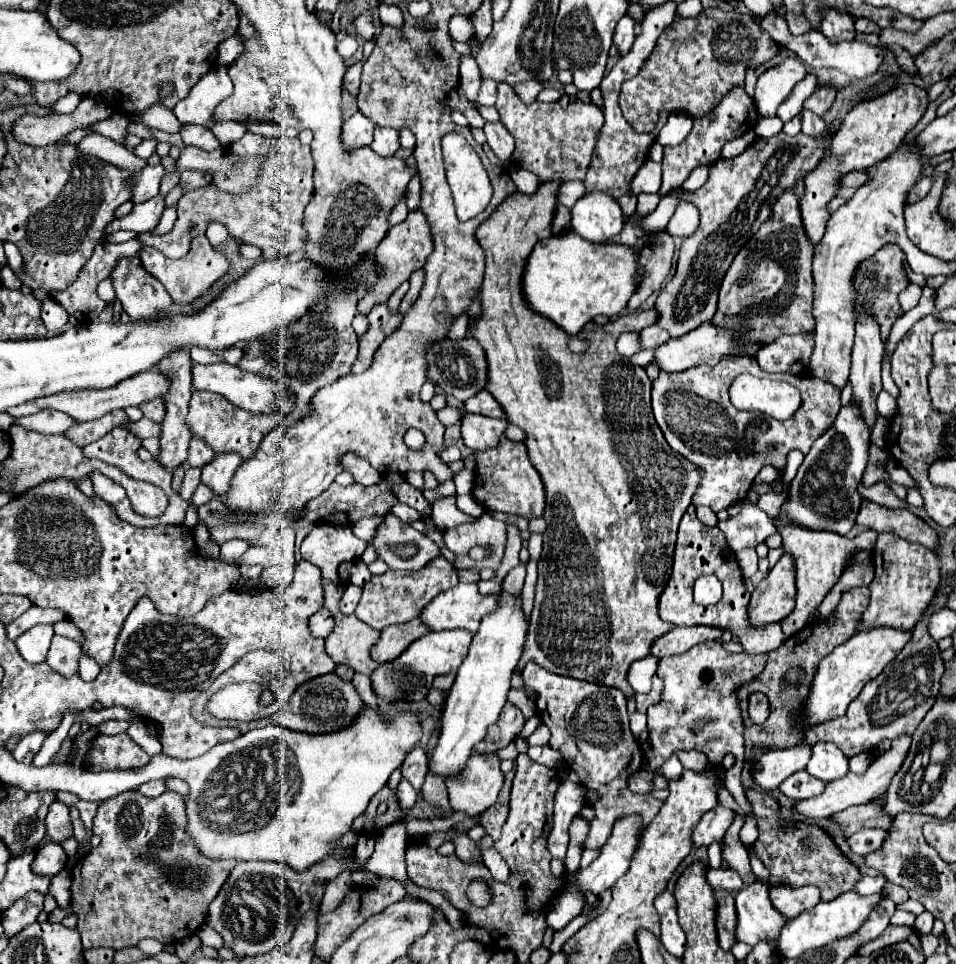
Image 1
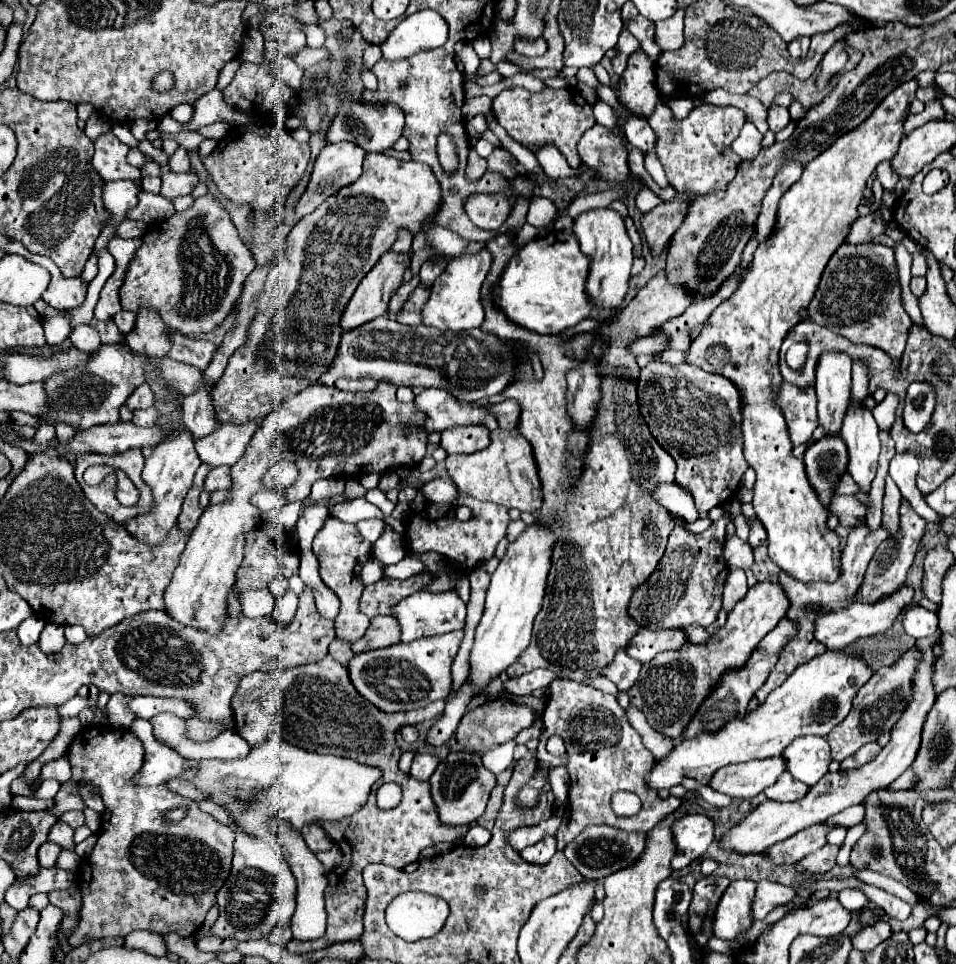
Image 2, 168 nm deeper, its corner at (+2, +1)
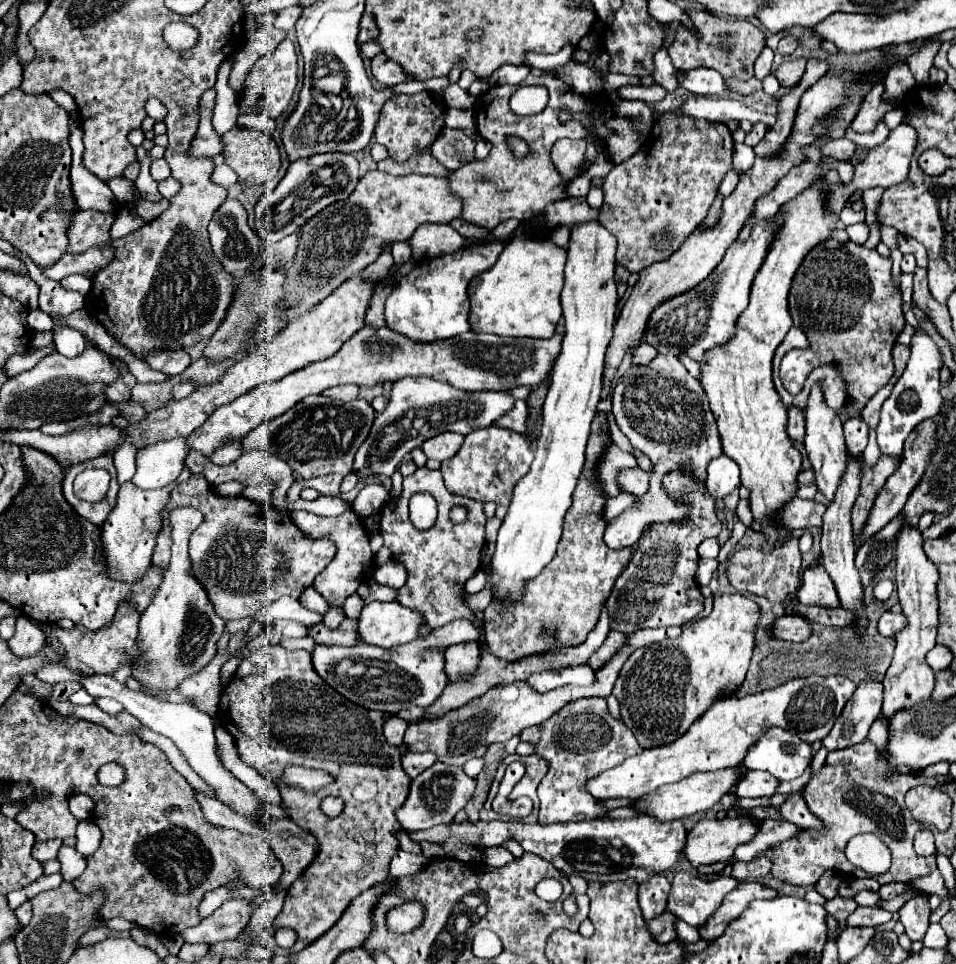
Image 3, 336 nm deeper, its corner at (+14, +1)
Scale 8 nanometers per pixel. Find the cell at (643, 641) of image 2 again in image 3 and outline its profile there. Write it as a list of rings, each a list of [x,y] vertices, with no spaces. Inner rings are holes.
[[[611,630],[609,636],[607,636],[607,640],[603,642],[603,646],[599,648],[599,652],[595,652],[595,654],[589,658],[589,666],[591,666],[593,670],[601,668],[603,664],[607,664],[607,662],[609,662],[621,648],[625,648],[625,646],[627,646],[627,634]]]

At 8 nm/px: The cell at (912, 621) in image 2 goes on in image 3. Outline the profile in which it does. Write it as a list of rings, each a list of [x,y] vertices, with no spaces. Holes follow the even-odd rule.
[[[887,610],[879,618],[879,634],[887,636],[887,638],[893,638],[893,636],[897,636],[905,628],[905,624],[907,624],[907,616],[903,612]]]

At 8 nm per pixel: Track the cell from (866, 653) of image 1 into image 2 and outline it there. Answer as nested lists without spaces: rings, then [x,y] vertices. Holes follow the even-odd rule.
[[[825,652],[821,656],[815,656],[813,660],[801,664],[779,688],[775,688],[767,700],[763,704],[759,704],[755,710],[751,710],[745,718],[737,718],[729,724],[725,724],[725,728],[717,730],[717,732],[699,732],[695,738],[689,740],[677,740],[675,746],[671,748],[671,752],[663,758],[657,760],[653,770],[647,774],[647,786],[651,790],[661,790],[661,788],[671,788],[671,786],[679,786],[683,782],[683,778],[693,778],[699,784],[707,784],[711,780],[711,776],[729,764],[741,764],[741,762],[749,762],[749,760],[763,760],[769,756],[779,756],[783,752],[783,748],[799,738],[799,736],[821,736],[825,738],[839,722],[845,720],[845,716],[851,710],[851,702],[857,696],[859,688],[871,678],[871,668],[863,662],[857,660],[851,654],[843,654],[843,652]]]

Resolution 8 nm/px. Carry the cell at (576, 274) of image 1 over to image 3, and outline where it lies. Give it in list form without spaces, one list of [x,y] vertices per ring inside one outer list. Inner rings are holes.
[[[513,238],[501,252],[495,266],[473,280],[471,292],[471,312],[469,322],[473,332],[481,334],[497,334],[511,338],[549,338],[555,332],[555,326],[561,318],[561,284],[563,284],[563,268],[565,268],[565,248],[555,246],[547,238]]]

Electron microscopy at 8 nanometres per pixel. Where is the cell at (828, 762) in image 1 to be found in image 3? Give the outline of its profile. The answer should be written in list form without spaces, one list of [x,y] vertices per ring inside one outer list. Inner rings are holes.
[[[771,728],[743,764],[749,770],[765,770],[779,780],[795,780],[803,776],[811,764],[811,744],[799,740],[791,732]]]

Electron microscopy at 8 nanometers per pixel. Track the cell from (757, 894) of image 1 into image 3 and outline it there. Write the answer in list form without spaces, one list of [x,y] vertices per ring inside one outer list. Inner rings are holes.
[[[677,872],[671,882],[669,910],[687,924],[701,928],[737,884],[733,876],[719,876],[717,880],[703,882],[689,872]]]

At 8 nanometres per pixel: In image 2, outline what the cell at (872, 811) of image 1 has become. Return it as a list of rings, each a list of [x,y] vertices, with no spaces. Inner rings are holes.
[[[815,824],[815,826],[809,826],[807,830],[801,830],[797,832],[795,836],[779,842],[779,844],[773,844],[771,848],[765,850],[765,856],[771,858],[773,864],[795,864],[799,862],[803,856],[823,848],[827,844],[825,836],[831,828],[827,824]]]

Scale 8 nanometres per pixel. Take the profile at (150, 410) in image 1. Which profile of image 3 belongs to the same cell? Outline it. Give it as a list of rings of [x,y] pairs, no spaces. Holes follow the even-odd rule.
[[[125,372],[125,376],[121,376],[121,380],[117,380],[117,384],[113,384],[113,388],[109,388],[107,396],[109,402],[127,402],[131,398],[131,390],[137,384],[137,380],[133,378],[131,372]]]

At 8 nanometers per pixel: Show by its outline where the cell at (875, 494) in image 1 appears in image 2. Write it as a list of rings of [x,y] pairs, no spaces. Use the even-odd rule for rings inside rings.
[[[845,474],[845,476],[841,476],[841,484],[837,484],[837,492],[839,494],[853,494],[853,496],[859,496],[859,488],[857,488],[857,484],[853,482],[853,478],[849,476],[849,474]]]

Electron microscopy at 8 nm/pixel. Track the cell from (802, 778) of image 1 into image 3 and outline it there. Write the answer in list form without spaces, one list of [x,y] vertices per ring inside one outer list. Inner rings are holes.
[[[751,770],[745,774],[745,780],[737,784],[735,794],[739,798],[759,798],[759,796],[777,794],[777,788],[779,788],[779,780],[775,776],[771,776],[769,772]]]

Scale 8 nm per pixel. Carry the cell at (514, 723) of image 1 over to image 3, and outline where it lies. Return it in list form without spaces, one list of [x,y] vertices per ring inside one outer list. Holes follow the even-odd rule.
[[[671,626],[671,628],[655,628],[655,630],[641,630],[641,632],[629,634],[629,650],[617,652],[617,656],[613,656],[613,660],[609,660],[609,664],[599,668],[595,672],[597,682],[587,688],[563,686],[563,688],[555,688],[545,694],[537,694],[533,688],[527,686],[527,682],[501,684],[497,688],[491,688],[485,696],[479,696],[437,720],[419,720],[419,722],[409,724],[409,728],[405,732],[405,744],[409,746],[411,752],[435,752],[441,758],[447,754],[465,754],[465,750],[473,750],[481,744],[507,742],[509,738],[519,736],[523,728],[543,724],[549,716],[553,716],[553,712],[561,710],[569,700],[577,700],[577,698],[585,698],[585,696],[607,698],[611,694],[611,688],[619,676],[623,662],[629,658],[629,654],[633,650],[637,650],[639,646],[649,646],[653,642],[661,642],[665,638],[679,638],[681,632],[683,632],[683,628]]]

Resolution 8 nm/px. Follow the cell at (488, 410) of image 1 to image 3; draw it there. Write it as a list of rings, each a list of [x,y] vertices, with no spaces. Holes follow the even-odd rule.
[[[517,400],[515,406],[495,422],[495,426],[499,426],[499,428],[509,428],[509,430],[515,430],[515,432],[519,432],[519,434],[525,434],[525,430],[527,430],[525,420],[527,420],[525,400]]]

